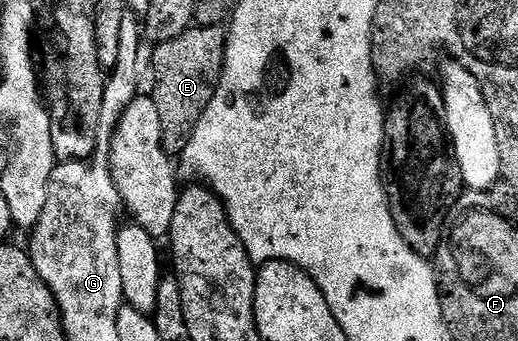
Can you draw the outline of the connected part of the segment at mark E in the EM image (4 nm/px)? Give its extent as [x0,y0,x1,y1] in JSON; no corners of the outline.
[152,26,227,158]

